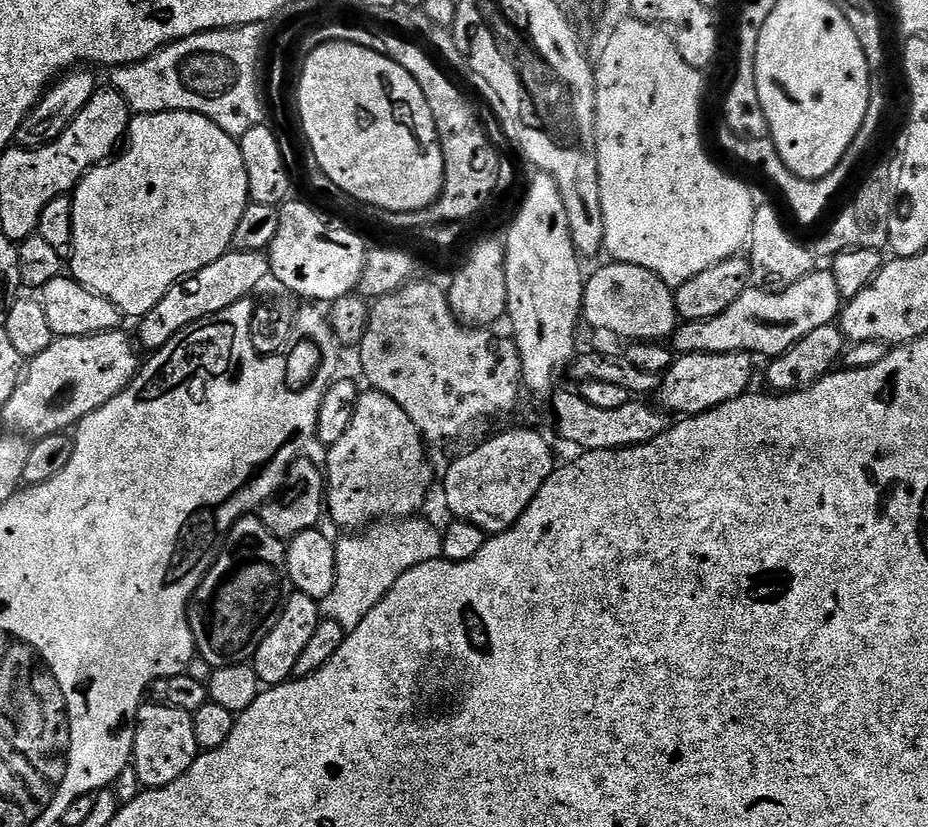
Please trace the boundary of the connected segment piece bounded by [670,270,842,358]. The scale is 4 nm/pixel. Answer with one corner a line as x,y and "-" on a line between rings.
813,270
794,286
781,292
764,292
749,287
748,291
727,308
709,320
690,320
681,323
670,337
670,344
677,353
695,352
750,352
757,357
773,358
790,350
812,330
833,323
842,311
838,285
831,271

